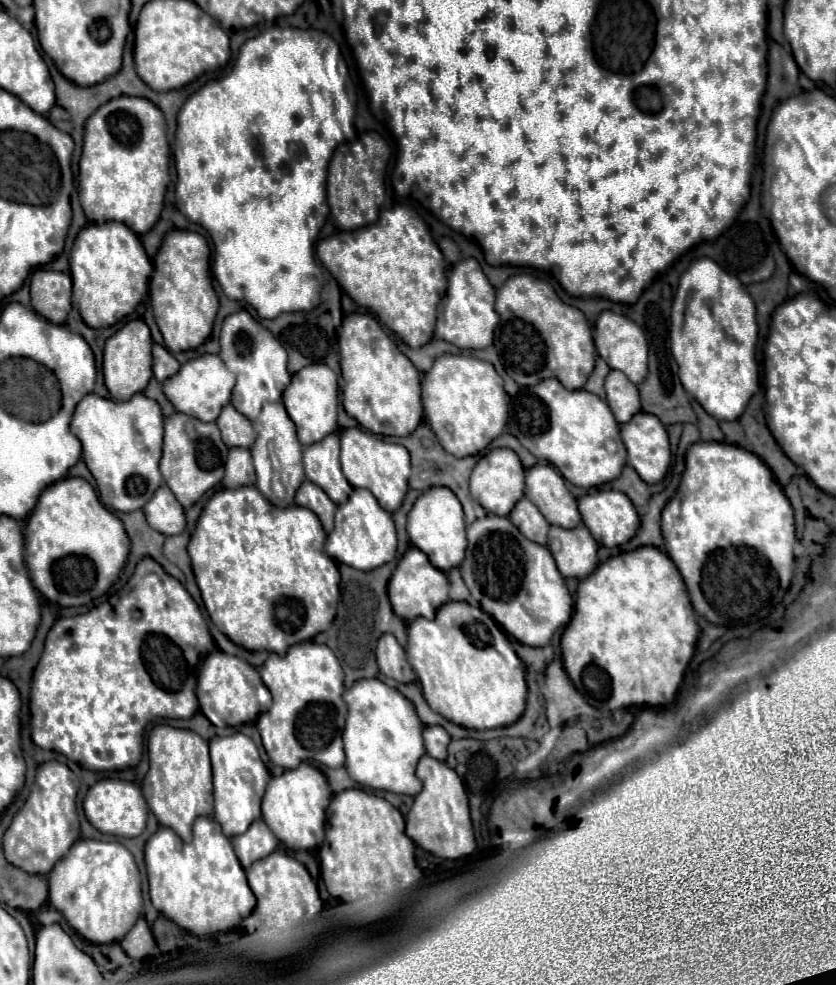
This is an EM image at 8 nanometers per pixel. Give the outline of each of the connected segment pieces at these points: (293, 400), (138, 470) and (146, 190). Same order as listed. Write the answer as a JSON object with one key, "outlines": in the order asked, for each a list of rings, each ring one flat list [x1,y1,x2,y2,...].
{"outlines":[[[309,364,293,374,291,384,283,392,283,404,289,418,297,426,301,444,315,444,325,436,337,432,337,406,339,406,339,384,337,374,327,364]],[[87,394,75,408,71,432,83,444,83,460,99,484,105,506,119,512,133,512,151,500,155,488,163,484,159,460,163,454,163,414,155,400,135,394,127,402,115,402,97,394]],[[119,96,95,110,95,114,85,124,85,140,83,140,83,156,79,162,79,200,90,222,115,221,127,224,135,234,147,234,161,210,165,190,171,182,169,176,169,142,165,138,165,118,163,112,145,98]]]}

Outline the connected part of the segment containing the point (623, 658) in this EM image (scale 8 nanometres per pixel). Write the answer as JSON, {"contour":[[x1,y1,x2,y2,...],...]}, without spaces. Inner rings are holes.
{"contour":[[645,546,609,558,607,562,599,564,591,576,579,580,575,614,561,636,563,664,575,688,595,708,617,710,649,702,651,706,665,706,675,698,675,692,683,680,683,672,693,656,697,636,699,624,695,610,675,564,659,548],[675,592,683,596,683,608,679,608,679,600,671,600]]}

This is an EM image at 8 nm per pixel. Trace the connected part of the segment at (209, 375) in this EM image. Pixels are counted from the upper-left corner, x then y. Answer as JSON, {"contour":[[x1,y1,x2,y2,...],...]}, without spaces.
{"contour":[[203,354,201,358,195,358,183,364,175,376,163,382,163,392,177,412,183,412,203,422,215,422,221,408,229,404,233,386,235,386,235,374,227,370,223,360,215,354]]}

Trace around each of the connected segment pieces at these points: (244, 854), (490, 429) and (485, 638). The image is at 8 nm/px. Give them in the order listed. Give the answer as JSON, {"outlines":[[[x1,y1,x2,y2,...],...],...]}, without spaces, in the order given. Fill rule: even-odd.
{"outlines":[[[255,820,255,824,251,824,251,828,245,834,233,836,231,844,235,848,235,854,241,862,241,866,249,868,255,860,269,856,277,848,279,842,263,820]],[[443,354,433,368,423,374,423,408,425,422,437,434,441,446,457,456,475,456,485,450,505,428,509,416,509,396,495,368,473,356]],[[447,602,443,608,439,608,433,620,427,620,427,618,413,620,409,624,407,634,409,634,407,658,415,668,415,674,423,688,423,696,431,706,431,710,451,720,453,724,459,724,463,728,473,728,473,730,509,726,523,714,525,698,527,698,525,666,513,652,511,642,505,638,505,634,489,614,485,614,479,608,473,608,467,602],[473,624,475,624,475,642,469,636,469,632,473,630]]]}

